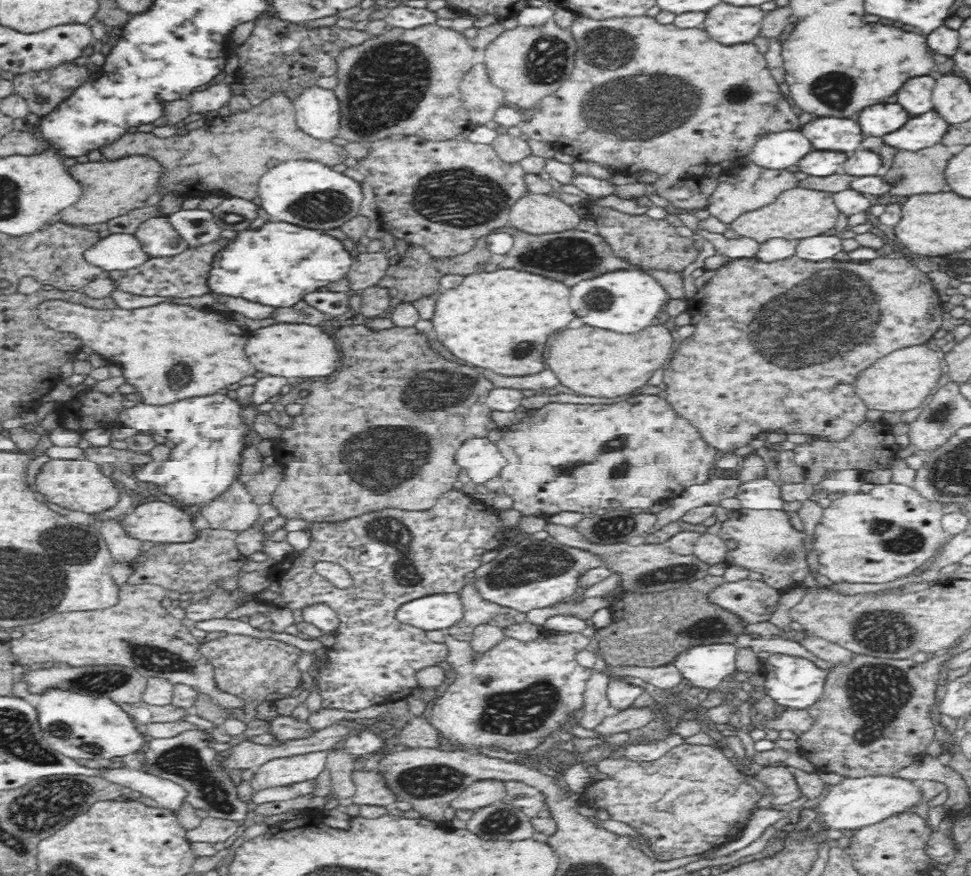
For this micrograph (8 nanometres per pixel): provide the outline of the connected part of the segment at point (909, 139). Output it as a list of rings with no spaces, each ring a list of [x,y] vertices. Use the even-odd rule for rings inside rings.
[[[933,108],[924,114],[911,116],[901,130],[884,136],[884,142],[914,152],[940,143],[950,130],[951,125]]]

